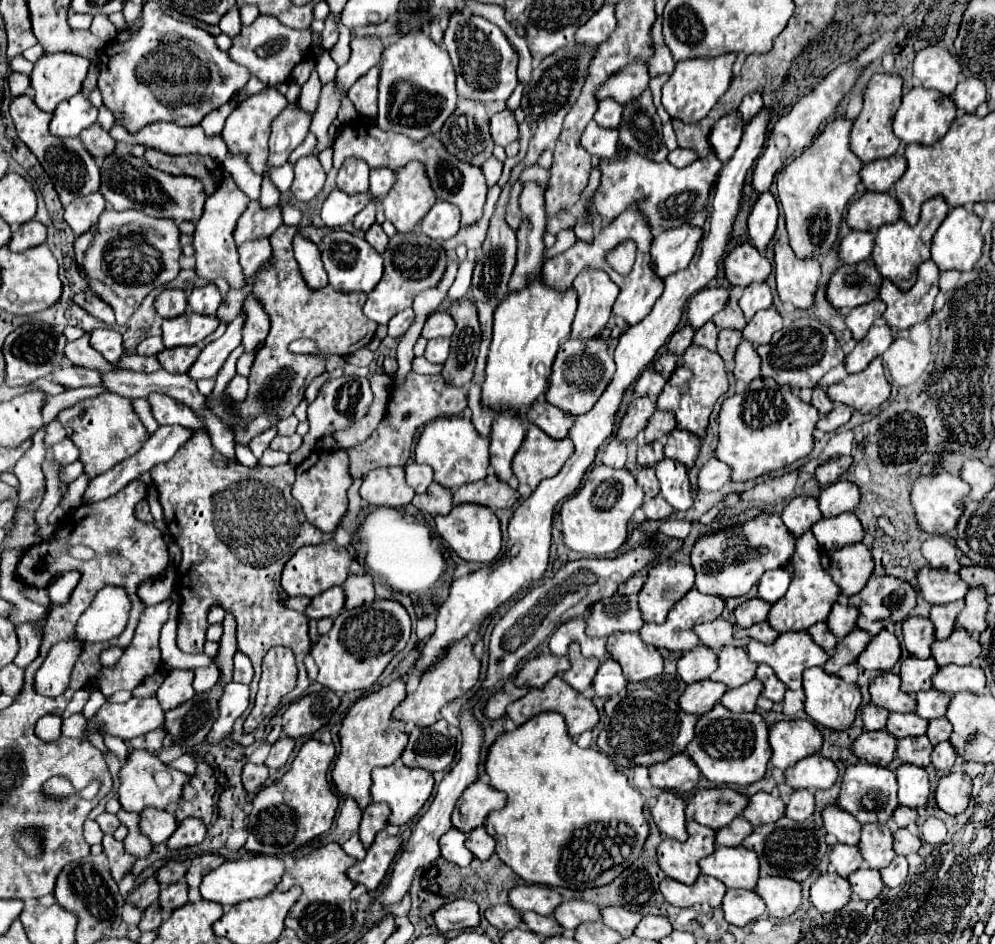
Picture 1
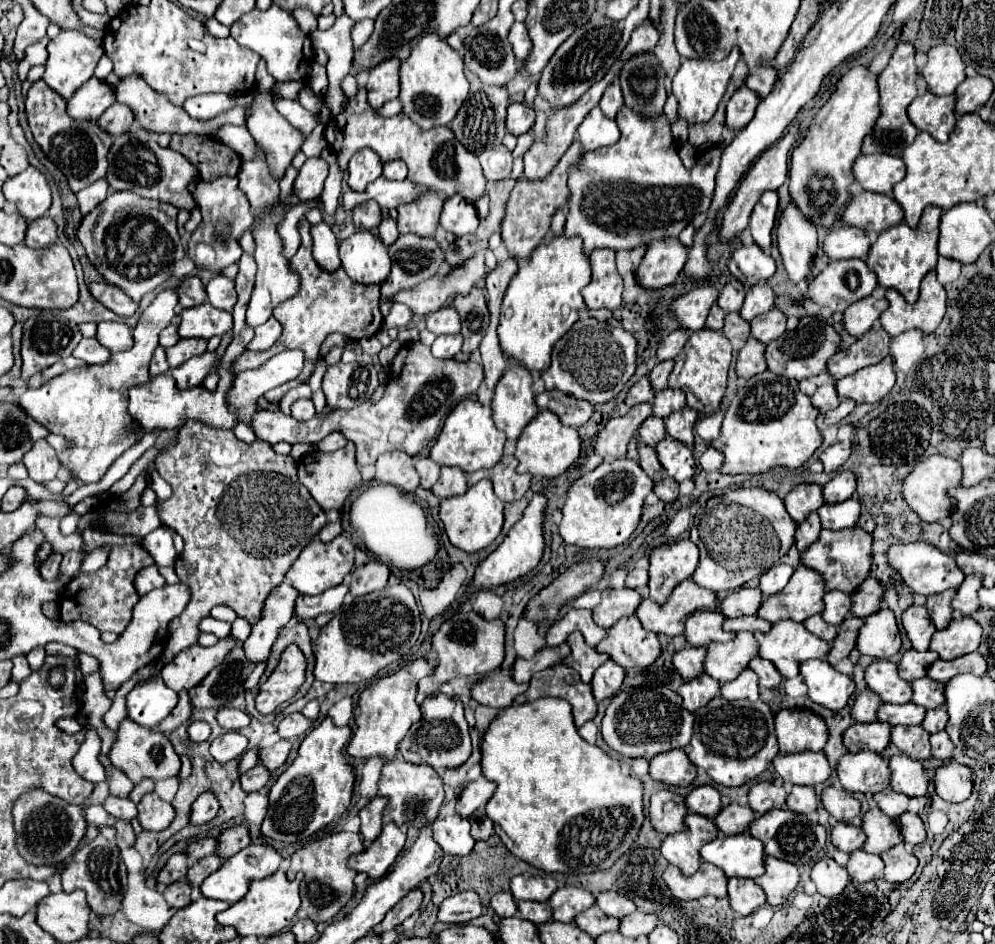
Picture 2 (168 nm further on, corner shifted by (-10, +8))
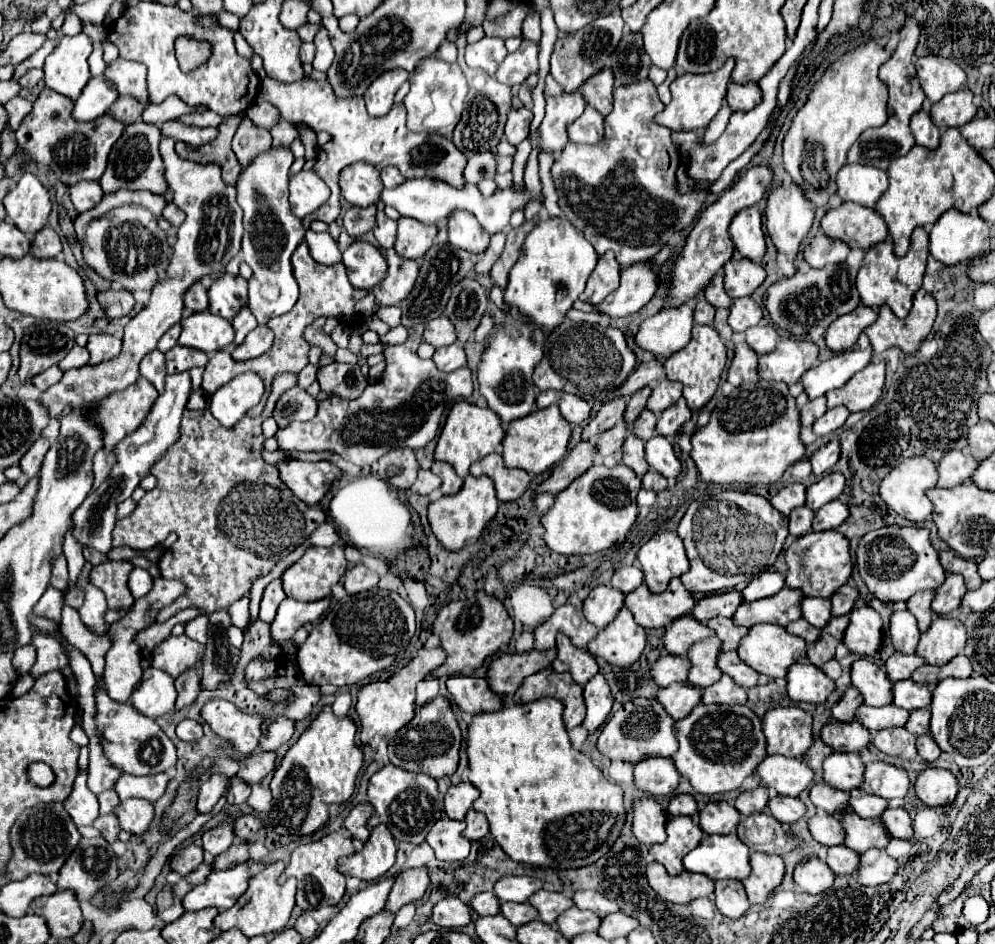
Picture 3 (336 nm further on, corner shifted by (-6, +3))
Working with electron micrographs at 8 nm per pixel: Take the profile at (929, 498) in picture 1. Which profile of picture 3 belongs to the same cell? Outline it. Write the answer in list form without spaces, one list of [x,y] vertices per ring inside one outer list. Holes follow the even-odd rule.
[[[915,456],[911,460],[905,460],[897,468],[891,470],[891,474],[881,482],[879,494],[887,502],[891,510],[895,510],[899,516],[903,516],[909,522],[925,522],[933,514],[933,504],[927,498],[927,490],[935,488],[939,480],[937,474],[937,464],[927,460],[925,456]]]

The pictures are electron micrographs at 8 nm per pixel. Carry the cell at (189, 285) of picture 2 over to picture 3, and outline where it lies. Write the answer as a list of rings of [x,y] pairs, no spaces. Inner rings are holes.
[[[195,282],[187,292],[185,292],[185,308],[189,312],[201,312],[207,310],[209,298],[207,298],[207,290],[201,286],[201,282]]]

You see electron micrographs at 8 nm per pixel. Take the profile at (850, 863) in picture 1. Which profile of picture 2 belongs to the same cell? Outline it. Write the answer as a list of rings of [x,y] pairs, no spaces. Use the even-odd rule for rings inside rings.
[[[835,823],[831,827],[831,843],[845,851],[845,853],[851,853],[851,851],[857,851],[863,847],[865,843],[865,835],[863,835],[863,829],[861,827],[855,827],[855,825],[847,825],[847,823]]]

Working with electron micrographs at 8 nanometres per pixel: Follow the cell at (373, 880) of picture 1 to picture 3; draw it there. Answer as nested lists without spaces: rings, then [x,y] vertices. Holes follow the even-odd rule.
[[[385,824],[373,828],[371,838],[365,842],[361,852],[349,858],[339,858],[337,870],[345,876],[355,876],[359,880],[371,882],[381,878],[395,864],[397,846]]]

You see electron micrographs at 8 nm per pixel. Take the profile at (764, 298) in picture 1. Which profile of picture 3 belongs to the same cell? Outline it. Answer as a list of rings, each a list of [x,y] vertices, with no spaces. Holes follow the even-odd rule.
[[[739,298],[731,304],[729,326],[733,332],[745,332],[751,326],[757,326],[763,320],[763,308],[753,298]]]

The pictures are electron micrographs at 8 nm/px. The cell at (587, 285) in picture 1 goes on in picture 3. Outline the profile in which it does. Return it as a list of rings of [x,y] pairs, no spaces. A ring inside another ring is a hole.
[[[605,252],[599,256],[595,270],[587,280],[587,288],[579,296],[579,300],[589,304],[601,304],[607,294],[611,294],[619,286],[619,264],[613,252]]]

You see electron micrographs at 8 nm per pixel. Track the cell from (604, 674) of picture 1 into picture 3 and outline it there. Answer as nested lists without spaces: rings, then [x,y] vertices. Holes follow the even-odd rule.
[[[601,672],[585,684],[583,698],[585,698],[585,704],[587,704],[587,718],[585,718],[583,726],[589,732],[595,732],[607,720],[611,706],[613,706],[613,696],[611,696],[611,690],[609,690],[609,684],[603,678]]]

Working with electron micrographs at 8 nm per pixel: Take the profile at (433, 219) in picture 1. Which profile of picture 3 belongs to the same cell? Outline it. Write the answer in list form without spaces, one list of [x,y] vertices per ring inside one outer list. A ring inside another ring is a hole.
[[[455,210],[449,216],[447,230],[449,230],[449,244],[455,248],[463,248],[467,252],[481,254],[489,244],[487,232],[483,232],[475,216],[471,216],[465,210]]]

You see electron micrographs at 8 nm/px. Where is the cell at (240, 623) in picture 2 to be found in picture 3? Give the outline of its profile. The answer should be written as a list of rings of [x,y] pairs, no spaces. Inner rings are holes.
[[[245,596],[243,600],[237,600],[231,608],[229,608],[229,616],[231,616],[231,624],[237,628],[245,628],[249,622],[249,598]]]

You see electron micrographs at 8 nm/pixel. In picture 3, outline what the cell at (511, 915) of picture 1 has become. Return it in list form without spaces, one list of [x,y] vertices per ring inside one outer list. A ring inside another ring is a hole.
[[[481,892],[471,900],[471,908],[479,914],[479,916],[495,916],[499,914],[501,902],[493,892]]]

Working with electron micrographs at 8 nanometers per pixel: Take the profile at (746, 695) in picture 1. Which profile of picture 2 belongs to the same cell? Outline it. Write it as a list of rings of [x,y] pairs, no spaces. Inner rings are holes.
[[[751,669],[741,671],[739,677],[733,681],[727,681],[721,685],[721,693],[725,699],[749,699],[757,701],[759,699],[759,689],[757,689],[757,677]]]

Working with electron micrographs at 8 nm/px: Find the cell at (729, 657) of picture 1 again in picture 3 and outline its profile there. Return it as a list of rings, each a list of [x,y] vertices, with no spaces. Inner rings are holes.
[[[717,636],[699,640],[693,644],[687,652],[687,658],[691,660],[691,670],[689,670],[689,682],[699,688],[707,688],[715,684],[723,672],[717,666],[717,658],[721,654],[721,640]]]

